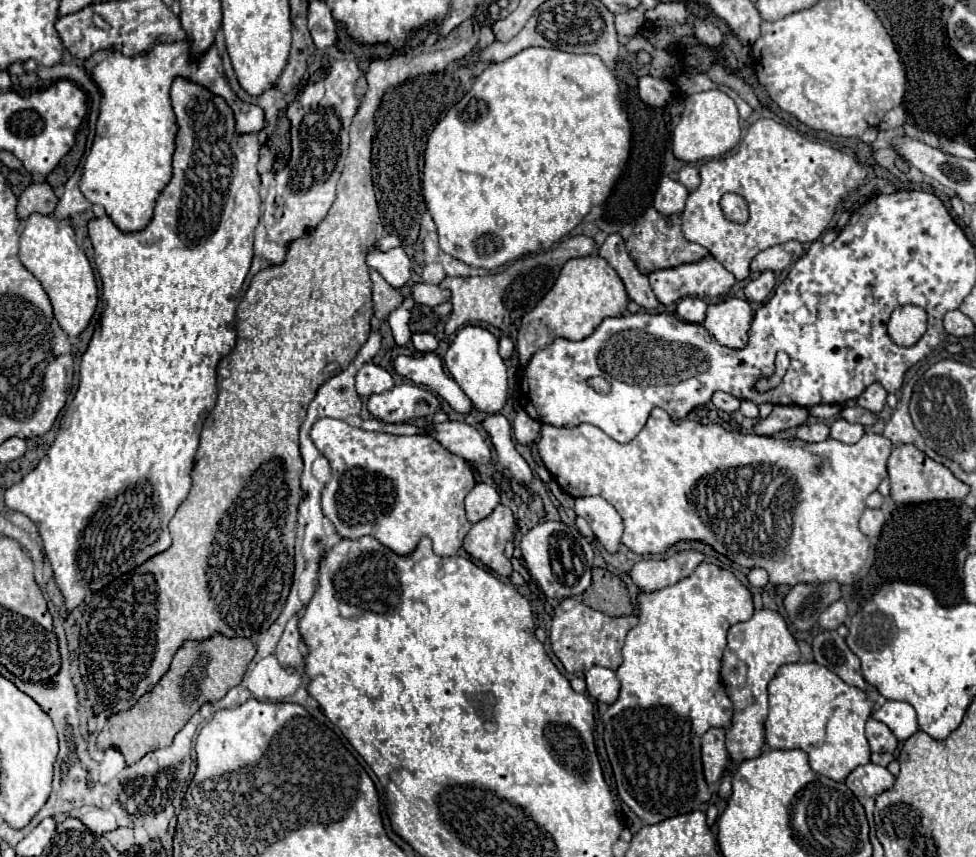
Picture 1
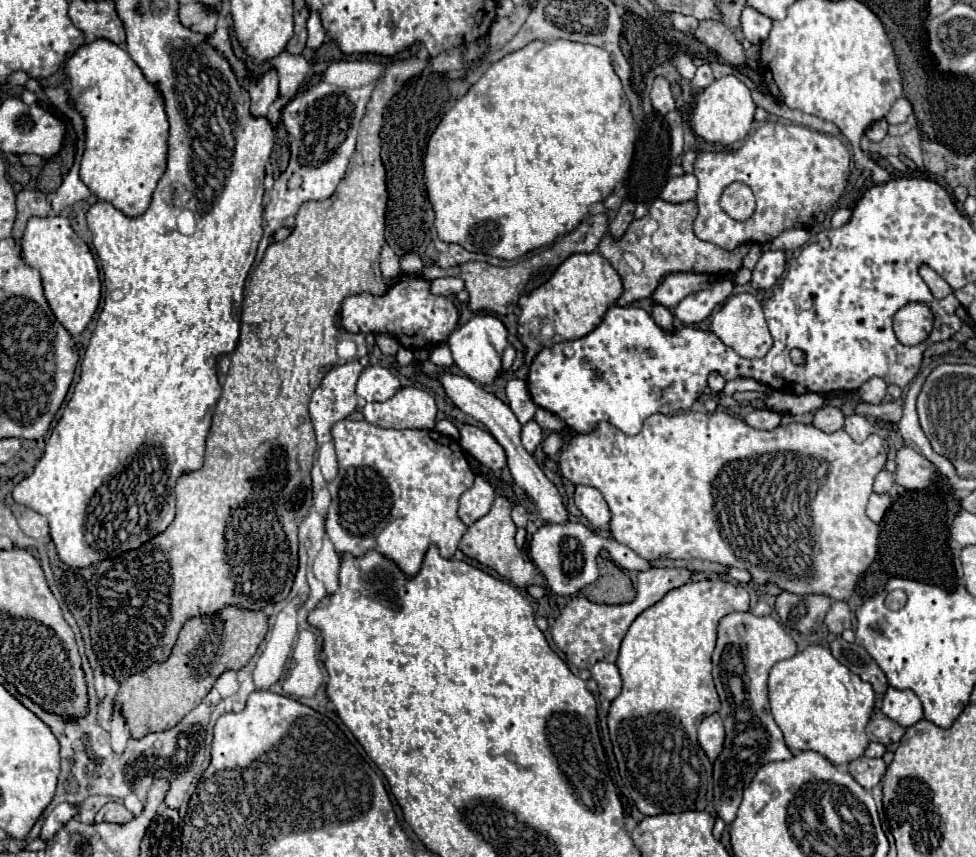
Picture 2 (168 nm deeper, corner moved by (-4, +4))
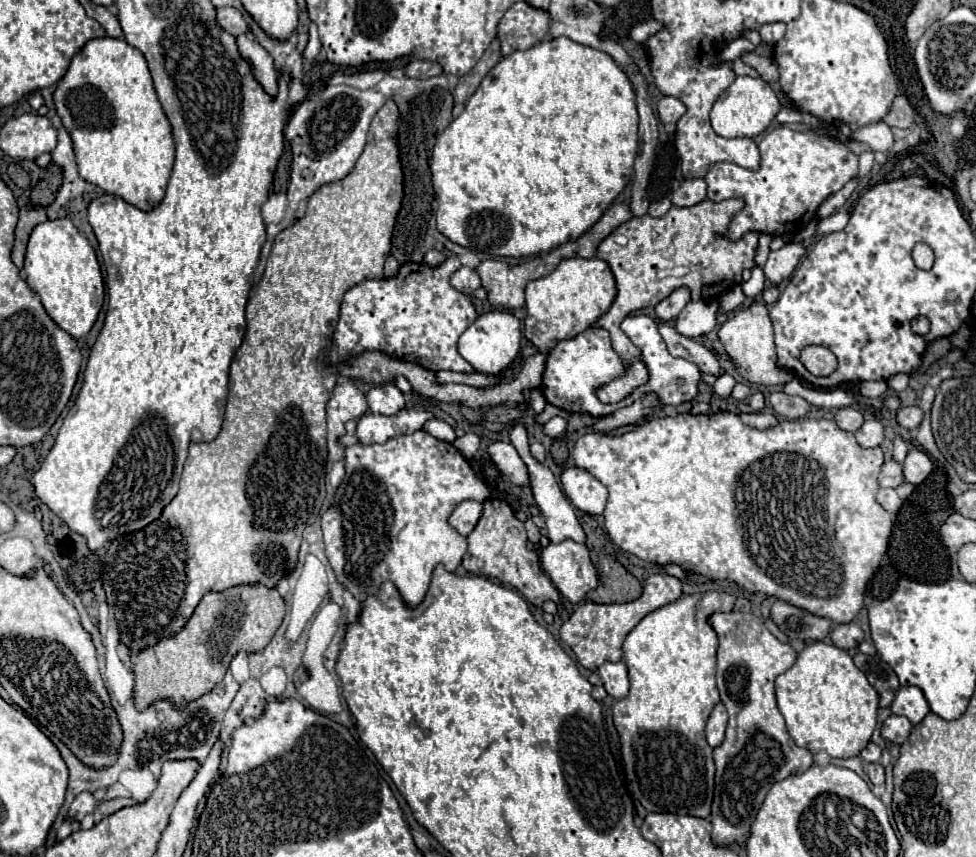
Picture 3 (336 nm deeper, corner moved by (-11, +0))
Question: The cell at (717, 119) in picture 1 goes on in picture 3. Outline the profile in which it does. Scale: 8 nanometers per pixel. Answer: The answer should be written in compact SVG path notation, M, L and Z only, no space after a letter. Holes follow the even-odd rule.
M737 77L715 101L715 105L711 109L711 127L717 135L721 135L725 139L757 137L771 125L771 121L775 119L779 109L781 109L779 97L761 77L757 77L757 79Z

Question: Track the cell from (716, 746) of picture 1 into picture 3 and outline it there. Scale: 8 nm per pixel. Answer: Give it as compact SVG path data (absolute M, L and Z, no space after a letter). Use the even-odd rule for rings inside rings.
M719 703L709 721L707 721L707 729L705 729L705 737L707 737L707 743L715 749L723 743L723 737L725 737L725 729L727 729L727 711L723 707L723 703Z

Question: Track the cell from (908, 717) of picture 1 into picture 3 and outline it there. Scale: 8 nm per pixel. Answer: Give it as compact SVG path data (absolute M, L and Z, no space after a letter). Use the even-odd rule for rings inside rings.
M901 687L895 695L895 701L891 703L891 711L895 715L907 717L913 725L917 725L931 709L919 687Z

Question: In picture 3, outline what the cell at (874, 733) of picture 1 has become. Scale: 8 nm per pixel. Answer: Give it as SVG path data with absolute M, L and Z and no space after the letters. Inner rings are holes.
M891 715L885 719L883 727L881 727L881 737L893 745L901 745L903 741L907 741L909 733L911 733L911 723L907 717L899 717L899 715Z

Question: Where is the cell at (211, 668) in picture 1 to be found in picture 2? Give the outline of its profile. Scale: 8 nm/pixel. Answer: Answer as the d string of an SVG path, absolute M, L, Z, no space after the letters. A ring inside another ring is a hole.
M226 605L212 615L190 617L166 661L150 663L120 685L116 703L122 707L122 715L130 725L132 737L144 737L144 733L176 725L206 697L214 681L224 671L238 671L252 659L266 631L268 617L264 611L250 611L234 605Z

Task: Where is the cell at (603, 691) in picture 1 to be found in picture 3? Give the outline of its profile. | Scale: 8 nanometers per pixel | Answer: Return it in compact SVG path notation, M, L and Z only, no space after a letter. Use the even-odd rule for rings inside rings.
M623 661L619 663L603 663L599 669L599 677L605 685L605 691L615 697L615 699L621 699L627 695L629 691L629 677L627 677L627 667Z

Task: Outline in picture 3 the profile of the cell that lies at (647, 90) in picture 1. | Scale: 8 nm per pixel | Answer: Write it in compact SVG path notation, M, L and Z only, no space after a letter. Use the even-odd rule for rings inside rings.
M661 97L657 103L657 113L663 123L677 123L685 113L685 105L677 97Z

